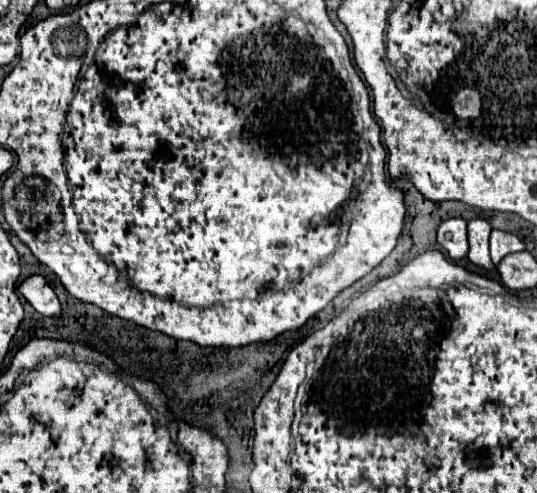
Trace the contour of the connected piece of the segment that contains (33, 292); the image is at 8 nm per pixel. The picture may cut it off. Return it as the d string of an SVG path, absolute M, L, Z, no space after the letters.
M31 275L19 285L19 293L41 315L61 315L61 305L55 291L49 287L43 275Z

